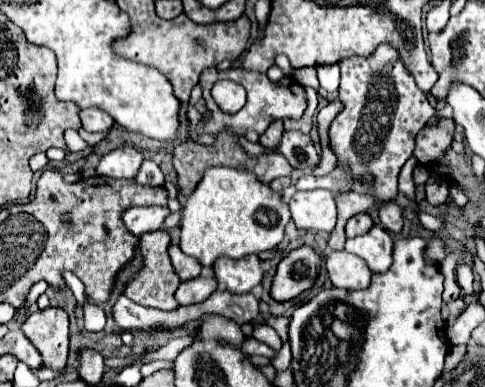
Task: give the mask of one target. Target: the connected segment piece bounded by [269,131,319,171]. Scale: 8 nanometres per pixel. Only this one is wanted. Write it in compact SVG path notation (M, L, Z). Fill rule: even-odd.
M285 131L281 137L281 143L277 149L269 149L271 153L281 153L291 167L295 169L313 169L319 163L319 155L313 147L313 141L309 135L299 131Z

